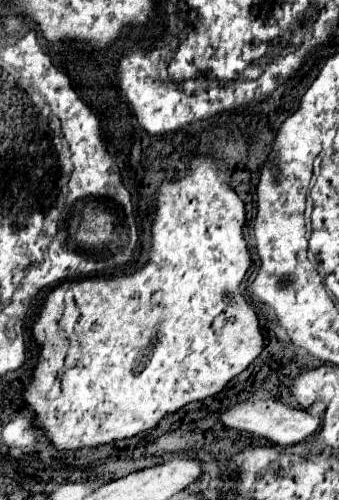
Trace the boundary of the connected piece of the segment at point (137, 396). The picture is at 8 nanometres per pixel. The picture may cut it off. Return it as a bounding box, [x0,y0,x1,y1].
[24,158,264,450]

